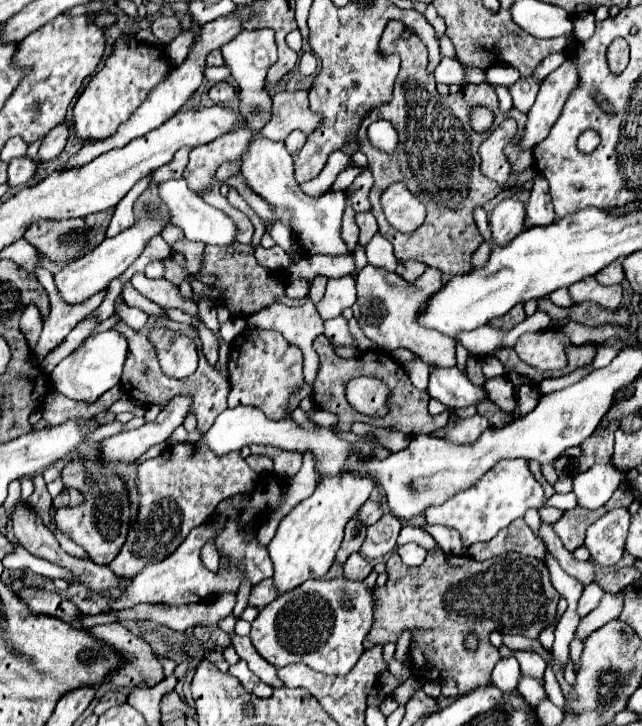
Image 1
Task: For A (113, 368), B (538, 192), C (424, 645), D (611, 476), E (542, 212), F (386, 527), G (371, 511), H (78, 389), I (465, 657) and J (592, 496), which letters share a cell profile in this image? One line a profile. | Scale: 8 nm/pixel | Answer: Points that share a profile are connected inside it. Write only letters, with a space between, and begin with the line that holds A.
A H
B E
C I
D J
F
G

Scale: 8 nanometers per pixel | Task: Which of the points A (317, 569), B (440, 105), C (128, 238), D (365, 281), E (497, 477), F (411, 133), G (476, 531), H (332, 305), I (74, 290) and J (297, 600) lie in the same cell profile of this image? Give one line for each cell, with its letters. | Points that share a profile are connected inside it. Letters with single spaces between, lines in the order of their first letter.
A
B F
C I
D
E G
H
J

